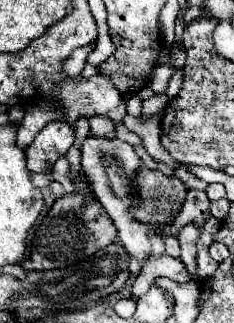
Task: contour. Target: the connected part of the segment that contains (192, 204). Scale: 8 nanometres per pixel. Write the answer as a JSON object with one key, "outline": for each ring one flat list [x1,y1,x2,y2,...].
{"outline":[[189,190,187,192,187,198,183,202,183,208,179,212,179,216,175,218,173,222,173,236,187,224,197,224,197,226,203,226,207,220,211,218,211,212,209,212,209,198,205,192,199,192,199,190]]}

